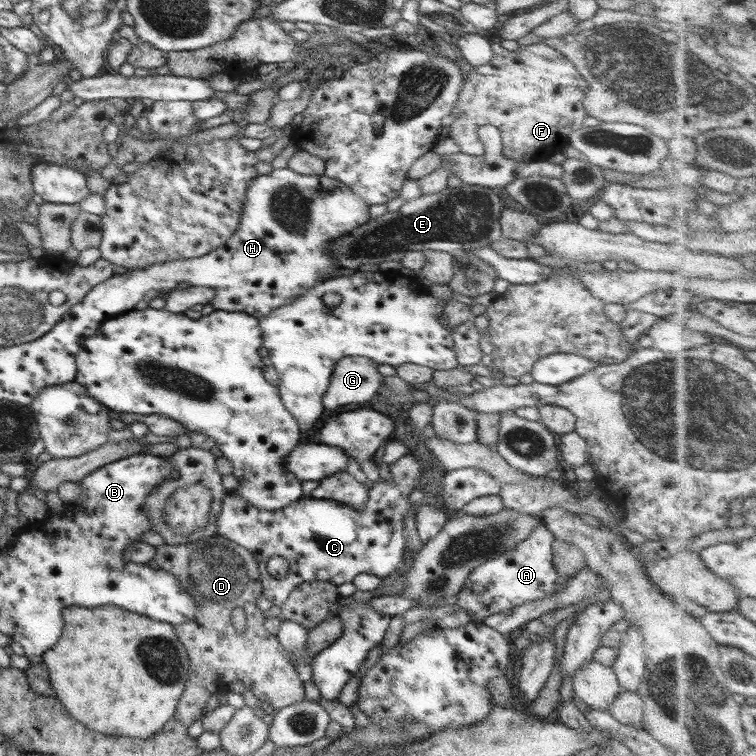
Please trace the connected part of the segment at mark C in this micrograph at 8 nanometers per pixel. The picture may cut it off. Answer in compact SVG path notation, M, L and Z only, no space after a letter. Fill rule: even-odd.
M410 452L401 456L399 460L391 462L388 468L391 473L391 483L388 480L375 481L367 490L365 507L359 511L335 500L312 499L311 497L297 499L277 511L258 510L249 506L234 491L227 491L221 498L221 511L216 521L216 536L237 544L251 554L257 563L258 574L261 577L260 594L277 607L287 599L295 586L302 583L319 581L338 586L343 583L351 583L353 578L361 573L371 574L379 579L389 577L403 564L402 562L408 554L402 536L402 521L404 513L411 508L407 497L411 491L420 487L423 473L419 462ZM272 556L283 558L289 565L288 574L284 578L278 580L265 574L264 565Z

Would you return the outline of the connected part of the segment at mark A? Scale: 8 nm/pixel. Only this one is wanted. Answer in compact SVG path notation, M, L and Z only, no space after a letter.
M543 523L537 524L529 533L529 537L519 542L512 550L473 568L465 578L459 593L455 595L455 605L471 614L475 618L474 622L479 623L489 614L509 611L509 608L515 608L520 604L547 599L562 590L566 580L560 578L552 564L553 540L546 526Z

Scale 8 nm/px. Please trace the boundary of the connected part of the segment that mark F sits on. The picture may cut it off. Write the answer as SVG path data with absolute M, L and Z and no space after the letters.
M491 42L492 56L484 66L473 67L463 78L463 87L455 100L451 115L457 117L449 124L447 136L466 155L478 157L483 154L483 145L477 137L477 128L491 125L500 132L501 154L517 162L546 160L554 152L562 152L568 146L568 136L582 127L586 113L582 101L587 95L587 84L571 65L571 62L557 50L546 44L523 44L515 52L508 52L500 44Z

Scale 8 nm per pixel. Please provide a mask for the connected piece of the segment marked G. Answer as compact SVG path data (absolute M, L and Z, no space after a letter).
M363 356L345 357L335 361L329 385L327 385L327 390L321 399L323 408L335 410L335 408L345 406L345 404L359 404L359 402L374 400L383 379L377 370L377 365L373 360L363 358Z

